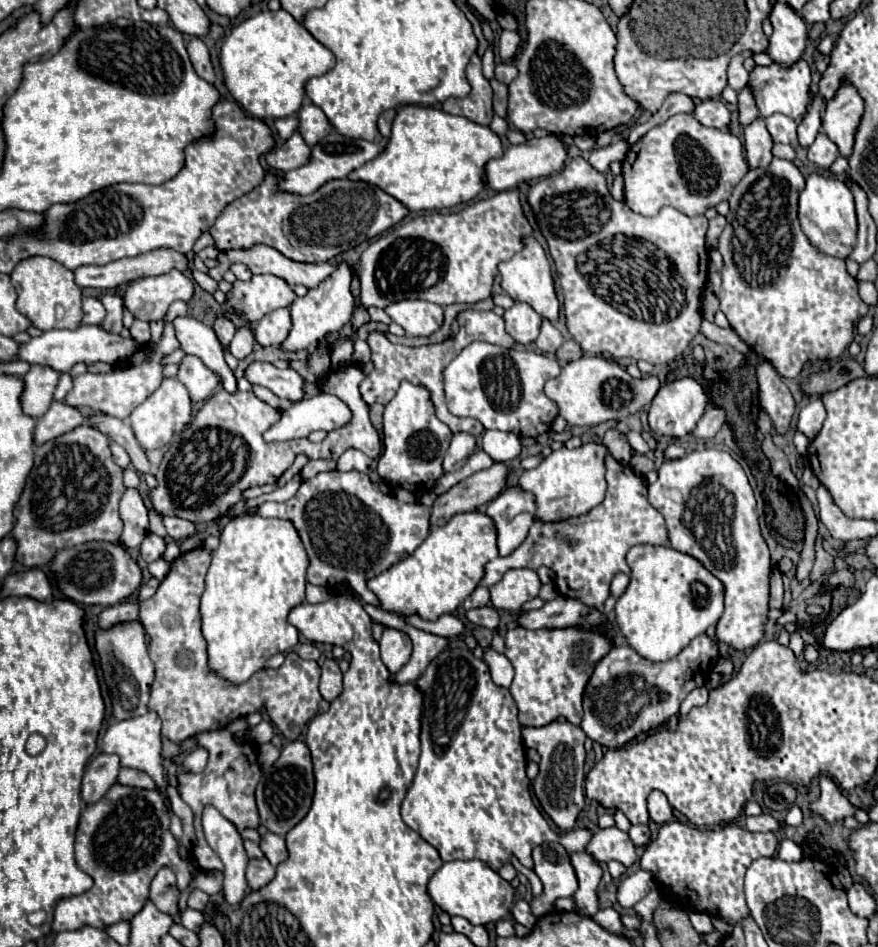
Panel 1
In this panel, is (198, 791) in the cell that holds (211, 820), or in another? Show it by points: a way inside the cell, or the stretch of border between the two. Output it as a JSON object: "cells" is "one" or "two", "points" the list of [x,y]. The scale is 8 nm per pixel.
{"cells":"two","points":[[223,872],[222,860],[208,845],[203,832],[201,814],[204,807],[213,805],[226,819],[232,821],[238,828],[238,831],[241,832]]}

